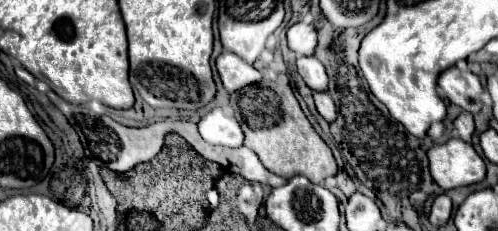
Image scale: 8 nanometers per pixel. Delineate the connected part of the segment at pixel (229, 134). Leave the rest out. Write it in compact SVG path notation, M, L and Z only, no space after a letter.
M222 108L208 110L198 122L198 130L200 130L200 136L210 144L236 148L236 146L242 146L242 140L244 140L238 120L226 114Z

